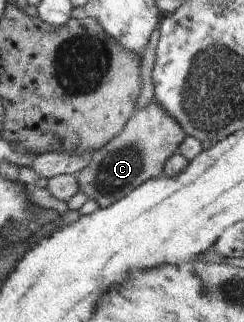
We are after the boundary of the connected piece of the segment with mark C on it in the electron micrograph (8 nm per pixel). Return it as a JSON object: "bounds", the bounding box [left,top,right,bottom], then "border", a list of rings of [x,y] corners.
{"bounds":[76,97,185,208],"border":[[[156,97],[142,110],[136,110],[134,116],[125,122],[123,132],[110,142],[94,151],[90,162],[76,174],[80,192],[93,198],[100,208],[106,208],[128,196],[143,182],[164,176],[164,165],[185,139],[182,127],[158,106]]]}

